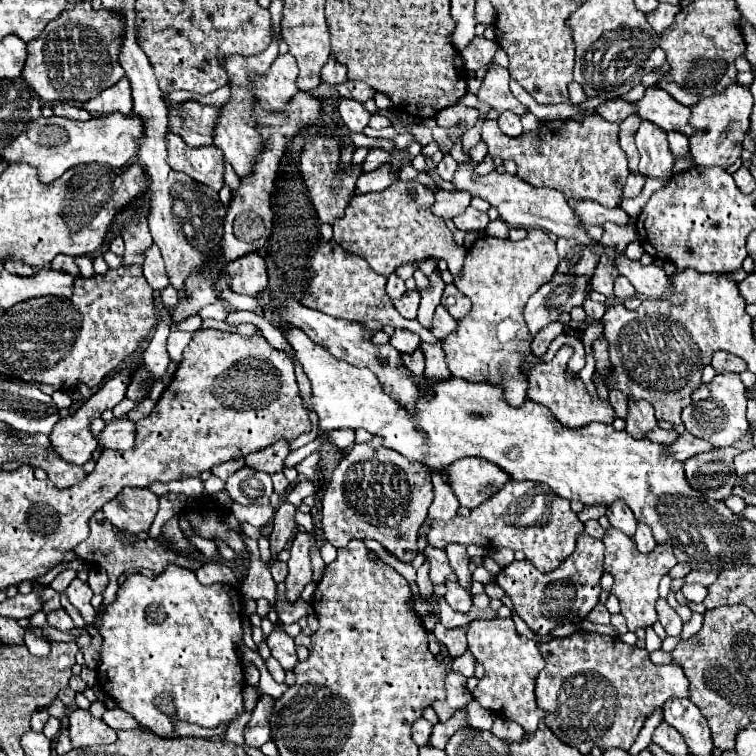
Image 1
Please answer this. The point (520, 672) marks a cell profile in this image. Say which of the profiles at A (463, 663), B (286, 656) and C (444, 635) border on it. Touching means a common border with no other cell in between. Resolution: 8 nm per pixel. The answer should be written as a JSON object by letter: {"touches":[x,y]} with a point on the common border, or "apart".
{"A":{"touches":[472,654]},"B":"apart","C":{"touches":[466,638]}}

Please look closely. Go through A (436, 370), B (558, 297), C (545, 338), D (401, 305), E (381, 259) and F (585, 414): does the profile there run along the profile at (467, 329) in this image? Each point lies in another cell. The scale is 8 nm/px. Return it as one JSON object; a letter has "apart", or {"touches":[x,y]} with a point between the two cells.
{"A":{"touches":[445,360]},"B":{"touches":[528,299]},"C":{"touches":[530,344]},"D":"apart","E":{"touches":[463,264]},"F":{"touches":[527,385]}}

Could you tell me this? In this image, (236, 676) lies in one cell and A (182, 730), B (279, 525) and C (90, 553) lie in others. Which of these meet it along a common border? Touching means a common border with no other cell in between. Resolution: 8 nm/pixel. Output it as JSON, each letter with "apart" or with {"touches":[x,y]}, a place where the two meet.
{"A":{"touches":[194,724]},"B":"apart","C":{"touches":[175,564]}}

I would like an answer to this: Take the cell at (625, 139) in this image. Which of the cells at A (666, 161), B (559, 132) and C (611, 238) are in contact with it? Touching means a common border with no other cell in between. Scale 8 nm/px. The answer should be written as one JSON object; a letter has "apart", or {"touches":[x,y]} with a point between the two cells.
{"A":{"touches":[637,148]},"B":{"touches":[619,143]},"C":"apart"}

